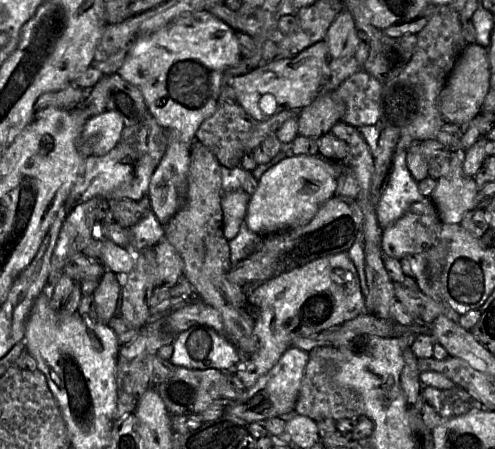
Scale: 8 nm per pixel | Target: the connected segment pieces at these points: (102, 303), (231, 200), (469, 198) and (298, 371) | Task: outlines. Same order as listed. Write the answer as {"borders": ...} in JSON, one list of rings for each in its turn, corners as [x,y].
{"borders":[[[[106,270],[98,287],[91,294],[95,301],[98,320],[107,324],[115,316],[118,297],[121,292],[120,279],[114,272]]],[[[243,189],[222,194],[223,233],[227,241],[234,239],[238,234],[246,217],[250,197],[251,195]]],[[[463,152],[452,153],[447,172],[437,180],[430,199],[433,201],[442,223],[460,224],[463,216],[475,208],[478,186],[474,177],[467,176],[463,171]]],[[[290,347],[275,364],[275,366],[261,376],[258,381],[236,400],[231,409],[224,415],[230,415],[246,422],[267,420],[280,417],[295,409],[305,369],[309,360],[309,353],[296,347]]]]}

